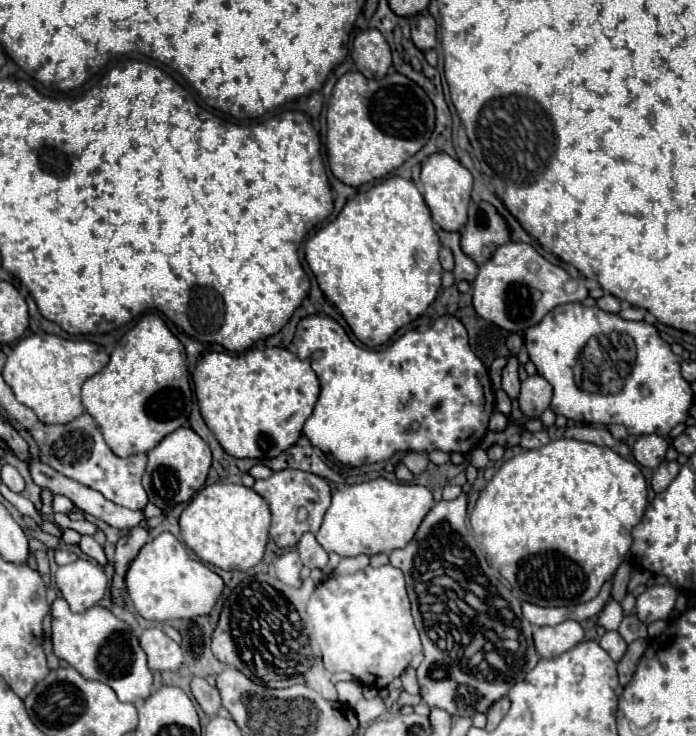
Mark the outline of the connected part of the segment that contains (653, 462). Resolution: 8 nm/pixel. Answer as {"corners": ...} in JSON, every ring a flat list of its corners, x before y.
{"corners":[[645,435,639,437,633,445,633,457,637,464,643,467,659,467,659,463,665,459,667,441,659,435]]}

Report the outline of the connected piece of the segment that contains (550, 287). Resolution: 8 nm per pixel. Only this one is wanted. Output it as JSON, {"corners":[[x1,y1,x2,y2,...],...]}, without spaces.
{"corners":[[505,243,489,261,479,267,473,281,473,307,489,323,495,323,507,331,523,335,529,327,539,323,551,309,571,301,587,299,589,291,583,279,571,279,571,275,559,265,549,263,527,243]]}

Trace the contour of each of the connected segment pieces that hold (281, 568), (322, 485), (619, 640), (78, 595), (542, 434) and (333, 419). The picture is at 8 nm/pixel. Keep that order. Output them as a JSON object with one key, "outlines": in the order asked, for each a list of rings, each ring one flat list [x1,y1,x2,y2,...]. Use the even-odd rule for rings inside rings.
{"outlines":[[[287,549,281,557,277,557,277,561,273,563,273,569,277,573,277,577,291,585,291,587,301,587,301,559,299,559,299,553,295,549]],[[283,469,273,473,269,479,261,479,255,481,253,489,269,503,271,507,271,539,279,545,279,547,293,547,299,543,301,535,305,531,315,533,321,527,323,515,331,505,331,493,329,493,329,485,325,479,313,475,313,473,305,473,299,469],[299,509,307,511,307,517,303,521,299,521]],[[607,631,607,633,601,637,599,645,611,655,613,661,619,661,619,659,623,657,623,653,627,651,627,643,623,641,623,637,621,637,617,631]],[[77,559,59,567,55,581,63,599,75,613,97,605,107,589,107,577,103,569,89,559]],[[543,429,543,431,537,431,537,433,525,431,525,433,521,435,521,447,523,447,523,449,539,449,539,447,543,447,545,443,549,443,549,435,547,435,545,429]],[[327,315,303,317,293,339,297,357,309,361,321,383,319,401,311,417,303,425,303,435,313,447,335,457,343,465,365,465,387,461,395,453,433,449,447,453,469,453,481,445,487,435,487,423,495,409,495,393,489,381,487,367,471,351,463,323,453,315,439,317,431,329,421,333,412,329,399,339,376,350,357,347,345,329]]]}

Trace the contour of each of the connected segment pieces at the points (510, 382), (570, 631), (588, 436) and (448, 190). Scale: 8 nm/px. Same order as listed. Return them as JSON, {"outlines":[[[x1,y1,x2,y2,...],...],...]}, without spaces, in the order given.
{"outlines":[[[509,357,505,369,503,369,503,389,507,391,507,395,511,399,515,399,519,395,519,377,517,377,517,357]],[[571,619,559,623,555,627,537,627,533,631,537,653,545,659,557,657,557,655,569,651,583,639,583,635,585,635,585,631,583,631,581,623,571,621]],[[571,427,565,429,565,437,573,437,577,441,587,441,587,443,595,443,595,445,605,445,605,447,617,447,617,441,613,439,613,435,605,429,605,427]],[[431,153,421,163,421,183,423,183,423,199,431,211,435,223,439,223,445,231,461,231,467,223,467,207,471,201,473,177,471,173,451,155,447,153]]]}

